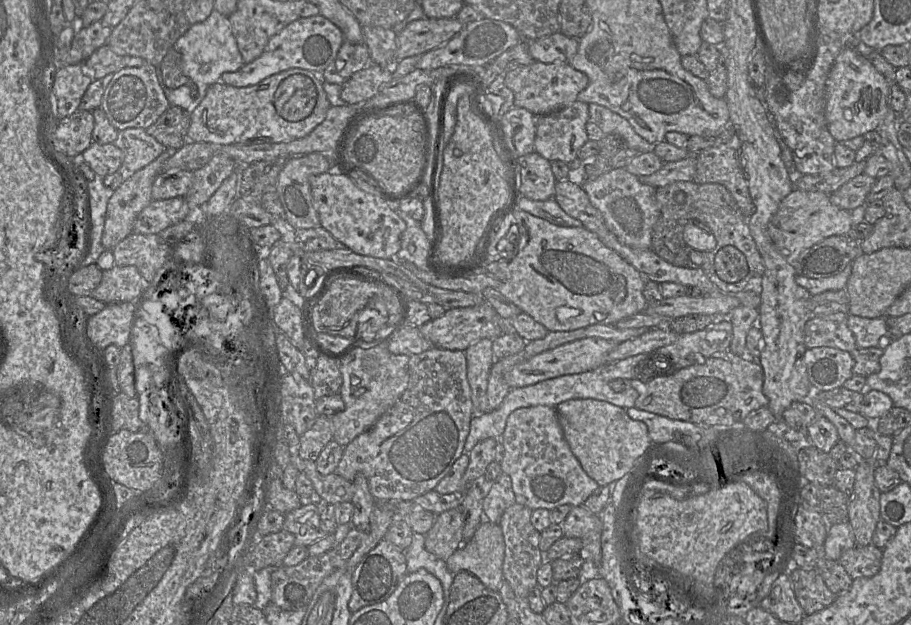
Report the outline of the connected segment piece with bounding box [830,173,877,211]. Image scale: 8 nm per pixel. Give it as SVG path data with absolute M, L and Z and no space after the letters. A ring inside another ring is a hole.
M865 173L860 174L832 193L830 200L838 208L852 211L865 202L866 196L876 180Z

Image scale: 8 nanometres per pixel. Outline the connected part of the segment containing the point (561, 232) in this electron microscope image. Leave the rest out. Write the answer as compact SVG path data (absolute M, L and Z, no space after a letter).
M518 207L512 213L512 217L512 224L518 224L521 229L524 230L524 236L527 236L526 244L523 245L523 248L513 259L485 262L480 272L485 272L488 275L492 275L494 278L496 278L498 280L498 291L504 297L514 303L517 307L519 307L523 312L531 316L536 322L543 325L548 331L572 331L591 325L615 326L615 324L620 320L641 313L645 310L648 305L648 302L643 295L643 289L646 283L646 279L638 270L636 270L631 264L625 261L619 254L605 246L595 233L589 231L585 227L557 226L547 220L522 211Z

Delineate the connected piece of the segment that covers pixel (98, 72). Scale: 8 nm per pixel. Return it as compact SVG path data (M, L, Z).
M105 44L86 59L83 65L93 79L101 80L123 68L140 67L145 63L143 58L119 54Z

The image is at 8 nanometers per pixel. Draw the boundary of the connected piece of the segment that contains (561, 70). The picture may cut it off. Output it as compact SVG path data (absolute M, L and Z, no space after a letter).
M533 61L529 65L520 66L506 72L504 83L514 94L514 106L527 109L536 117L565 108L577 100L577 95L586 88L588 77L574 69L569 63L542 63Z

